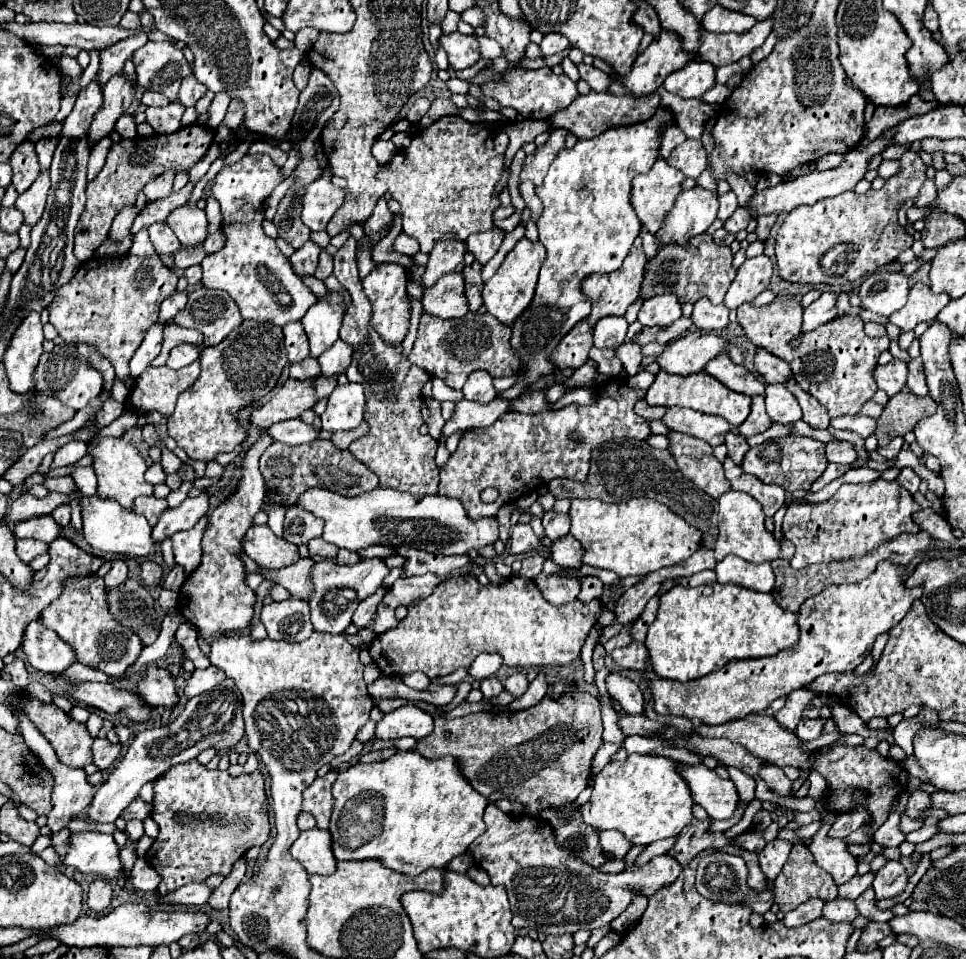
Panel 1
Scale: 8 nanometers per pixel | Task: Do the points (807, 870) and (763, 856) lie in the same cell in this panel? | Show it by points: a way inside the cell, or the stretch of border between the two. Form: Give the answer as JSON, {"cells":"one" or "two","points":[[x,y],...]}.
{"cells":"two","points":[[772,883],[776,880],[776,877],[778,877],[778,875],[782,872],[782,869],[784,868],[786,861],[788,860],[793,845]]}

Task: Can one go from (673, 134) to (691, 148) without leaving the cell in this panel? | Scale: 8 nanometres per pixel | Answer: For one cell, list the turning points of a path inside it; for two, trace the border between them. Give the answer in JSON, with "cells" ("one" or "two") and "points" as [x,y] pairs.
{"cells":"two","points":[[666,160],[670,156],[670,153],[672,153],[672,151],[674,151],[674,149],[678,145],[684,143],[684,141],[686,141],[687,138]]}

